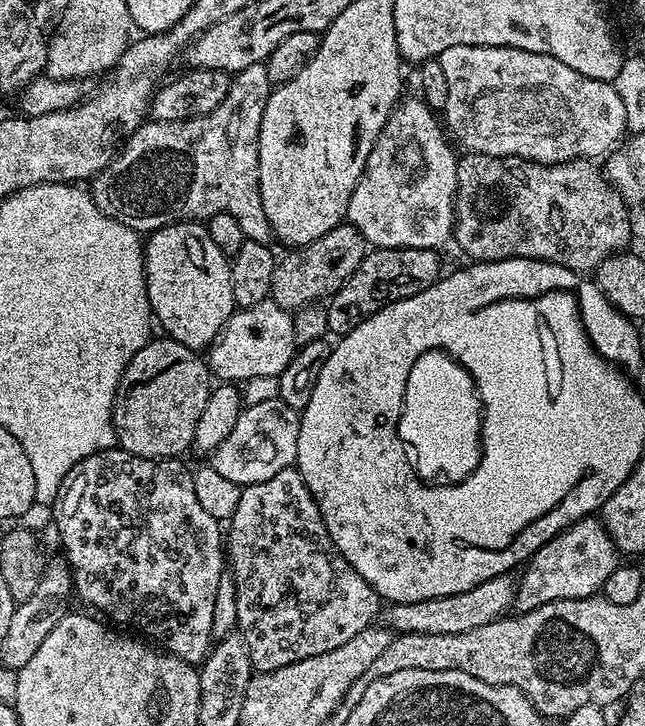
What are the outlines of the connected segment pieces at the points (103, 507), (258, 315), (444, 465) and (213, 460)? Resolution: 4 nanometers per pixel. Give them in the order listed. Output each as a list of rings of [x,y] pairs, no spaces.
[[[119,446],[108,448],[105,452],[95,452],[93,456],[76,465],[74,475],[67,481],[66,487],[59,497],[58,507],[55,509],[55,511],[57,510],[56,528],[60,531],[61,542],[64,543],[65,554],[63,553],[63,555],[66,557],[66,563],[72,569],[72,583],[77,597],[81,596],[90,607],[97,608],[97,610],[92,610],[97,613],[105,612],[105,614],[100,614],[107,617],[109,621],[117,620],[117,622],[112,622],[123,626],[125,629],[135,630],[148,638],[161,636],[164,639],[163,647],[171,652],[173,656],[185,660],[187,664],[199,666],[204,663],[214,645],[212,639],[214,598],[218,594],[220,579],[226,574],[226,548],[222,543],[221,521],[210,518],[210,514],[206,514],[206,510],[202,510],[202,505],[194,494],[192,472],[189,469],[184,469],[179,464],[180,462],[176,458],[143,460],[141,456],[132,456]]]
[[[266,299],[253,308],[233,311],[232,317],[206,352],[208,371],[220,382],[245,382],[266,375],[279,377],[298,347],[294,338],[293,313]]]
[[[447,352],[422,354],[406,378],[404,409],[400,411],[400,440],[410,449],[416,475],[433,484],[457,484],[480,461],[480,394],[471,374]]]
[[[280,399],[260,402],[258,405],[245,407],[240,413],[238,423],[234,425],[234,430],[230,430],[229,436],[210,453],[210,466],[218,470],[218,474],[230,478],[230,482],[241,486],[266,482],[274,478],[282,470],[293,467],[298,454],[298,430],[300,429],[300,412],[295,408],[286,406]]]

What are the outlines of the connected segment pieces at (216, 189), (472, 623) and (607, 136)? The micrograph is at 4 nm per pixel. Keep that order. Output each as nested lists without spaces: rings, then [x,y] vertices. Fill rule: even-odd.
[[[266,63],[246,66],[246,70],[232,76],[230,90],[226,98],[222,98],[222,106],[218,106],[218,110],[210,110],[210,114],[193,120],[157,120],[141,124],[140,129],[124,141],[118,155],[91,181],[92,201],[98,210],[141,234],[151,234],[167,224],[207,222],[214,214],[234,214],[234,218],[238,218],[238,226],[242,226],[245,240],[271,245],[274,240],[272,227],[266,218],[266,210],[262,210],[258,138],[262,114],[273,87],[266,74]]]
[[[511,575],[495,576],[482,586],[474,586],[474,590],[466,590],[462,594],[450,594],[442,598],[426,598],[422,602],[402,602],[388,604],[382,612],[383,627],[392,629],[396,634],[466,634],[466,630],[478,630],[478,626],[486,626],[490,622],[509,615],[516,603],[517,581]]]
[[[450,46],[450,50],[442,50],[438,59],[442,71],[446,73],[446,82],[450,89],[442,113],[442,120],[454,140],[454,135],[456,135],[457,141],[455,140],[455,143],[457,145],[460,143],[468,152],[477,152],[487,156],[517,156],[523,160],[533,160],[536,164],[565,164],[571,160],[592,160],[597,158],[596,156],[607,157],[621,143],[622,137],[620,135],[626,132],[625,107],[622,106],[622,99],[615,92],[613,85],[606,80],[586,78],[582,74],[570,70],[570,66],[566,66],[566,62],[558,62],[558,58],[544,56],[541,52],[527,52],[502,46]]]

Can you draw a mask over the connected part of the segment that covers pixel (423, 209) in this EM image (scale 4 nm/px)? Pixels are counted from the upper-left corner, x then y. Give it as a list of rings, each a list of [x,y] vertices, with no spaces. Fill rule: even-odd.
[[[413,98],[413,100],[401,99],[397,103],[396,109],[389,114],[386,126],[378,134],[378,138],[366,158],[366,166],[364,167],[364,173],[358,178],[358,186],[354,190],[354,194],[350,194],[350,206],[346,217],[347,223],[353,224],[372,248],[434,248],[440,250],[443,249],[442,246],[447,240],[449,243],[453,239],[452,225],[456,223],[456,161],[458,156],[457,153],[452,153],[453,145],[450,140],[450,145],[448,145],[447,139],[449,140],[449,137],[438,119],[437,113],[433,112],[419,98]]]

